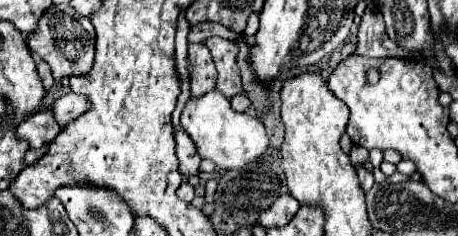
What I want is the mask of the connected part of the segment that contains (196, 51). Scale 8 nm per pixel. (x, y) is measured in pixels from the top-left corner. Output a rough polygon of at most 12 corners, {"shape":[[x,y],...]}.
{"shape":[[189,43],[191,95],[215,89],[217,69],[203,43]]}

